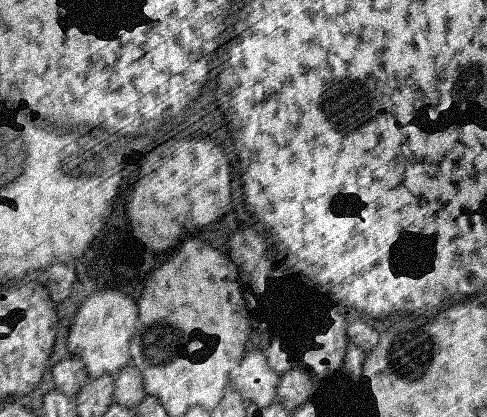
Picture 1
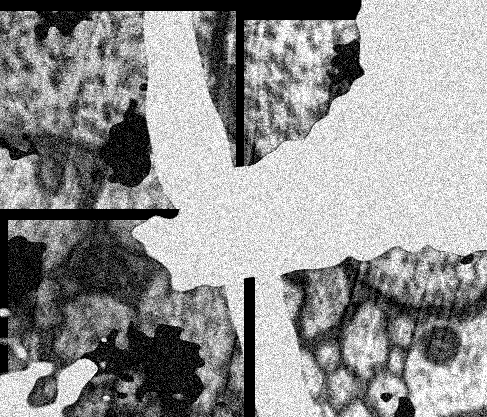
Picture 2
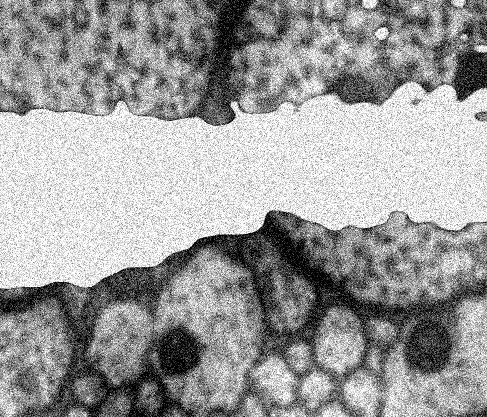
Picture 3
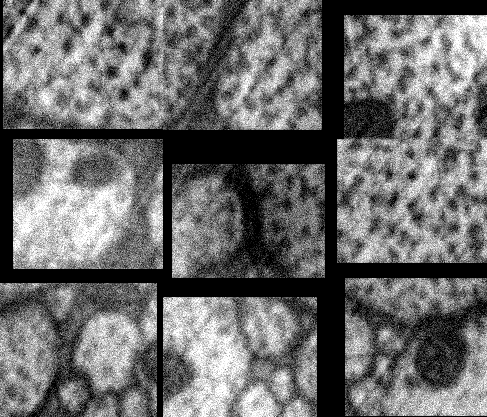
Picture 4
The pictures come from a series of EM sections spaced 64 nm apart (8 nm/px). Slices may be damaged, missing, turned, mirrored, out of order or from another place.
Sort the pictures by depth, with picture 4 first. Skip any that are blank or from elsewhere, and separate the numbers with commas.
4, 1, 3, 2

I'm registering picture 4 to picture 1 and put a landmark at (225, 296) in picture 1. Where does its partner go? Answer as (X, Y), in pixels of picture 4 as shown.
(225, 328)

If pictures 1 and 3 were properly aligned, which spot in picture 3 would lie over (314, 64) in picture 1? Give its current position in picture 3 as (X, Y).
(315, 62)

